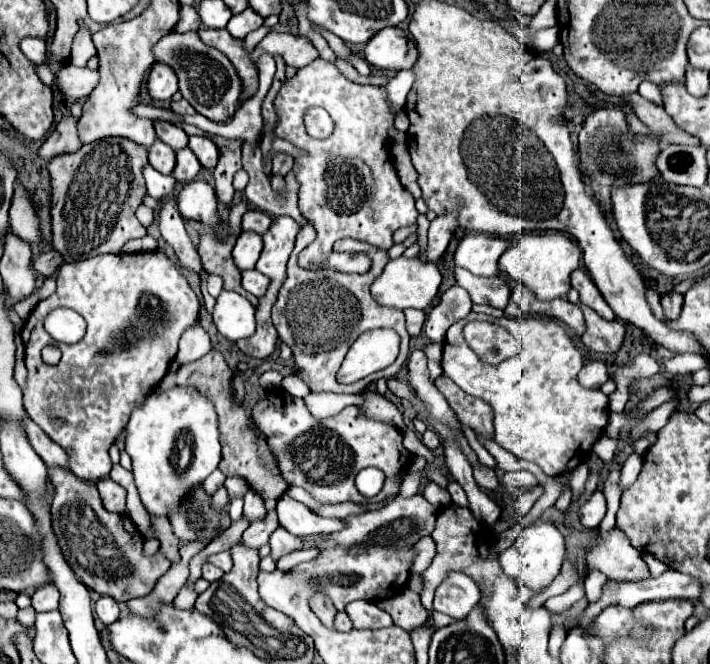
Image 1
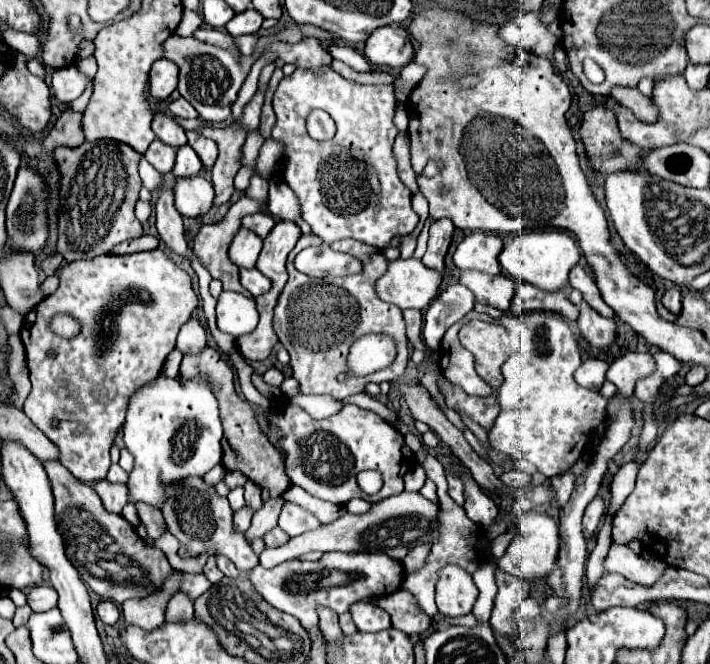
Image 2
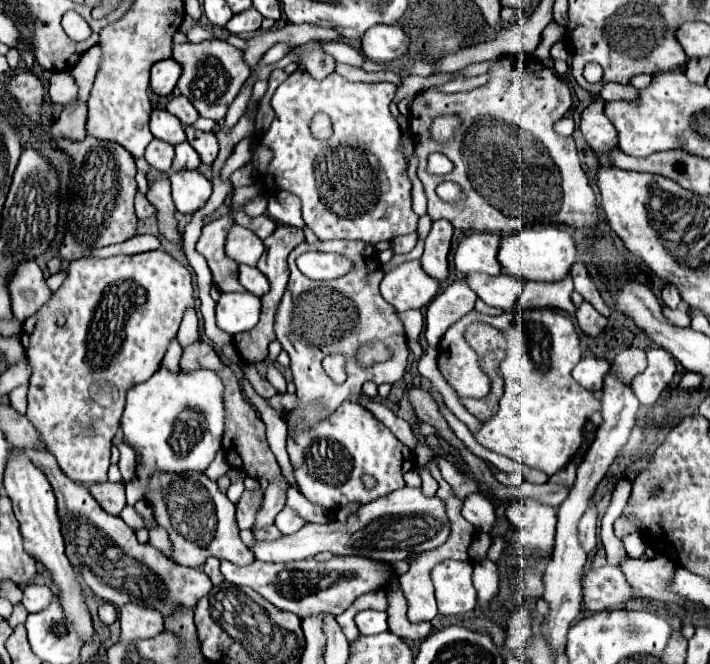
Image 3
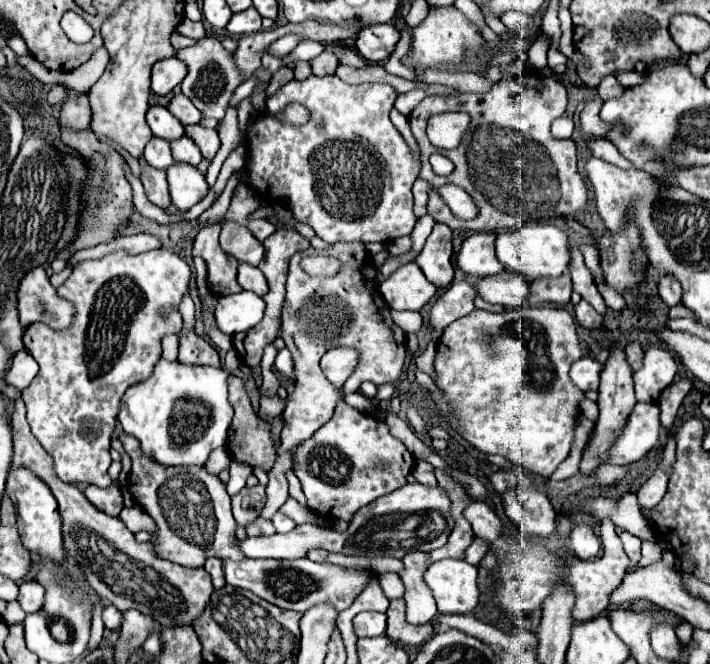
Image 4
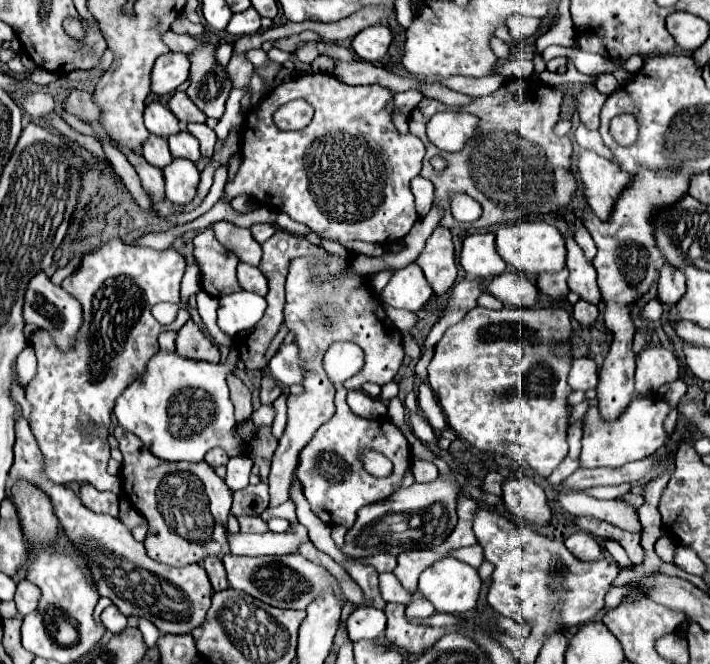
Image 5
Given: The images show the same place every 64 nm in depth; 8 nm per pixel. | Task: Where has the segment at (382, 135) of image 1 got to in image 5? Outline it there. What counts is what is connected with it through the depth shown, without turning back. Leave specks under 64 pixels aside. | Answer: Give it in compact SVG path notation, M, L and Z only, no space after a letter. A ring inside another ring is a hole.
M308 74L296 76L286 84L270 90L258 108L252 108L242 126L242 164L234 178L224 188L224 198L232 200L240 194L256 198L262 206L272 206L286 212L292 220L308 226L320 238L336 242L378 242L392 244L402 240L418 214L414 210L414 196L410 192L410 180L420 174L424 144L420 138L402 136L386 110L386 104L394 98L390 88L378 84L348 86L332 74ZM290 100L306 100L314 108L314 120L304 130L284 132L274 122L274 112Z

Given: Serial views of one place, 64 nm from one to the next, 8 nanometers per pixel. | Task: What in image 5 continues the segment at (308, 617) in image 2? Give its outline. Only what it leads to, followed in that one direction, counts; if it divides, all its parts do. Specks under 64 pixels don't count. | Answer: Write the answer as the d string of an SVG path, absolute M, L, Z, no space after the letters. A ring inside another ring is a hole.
M290 554L290 556L260 556L260 558L246 558L246 556L222 556L222 562L226 566L226 574L228 574L228 584L234 588L234 590L242 590L270 606L276 606L276 608L292 608L292 610L306 610L306 606L316 598L316 596L322 596L326 592L332 592L338 600L340 600L340 606L344 606L348 600L344 598L342 594L342 588L340 588L340 582L322 566L316 566L314 562L306 560L304 556L300 554Z

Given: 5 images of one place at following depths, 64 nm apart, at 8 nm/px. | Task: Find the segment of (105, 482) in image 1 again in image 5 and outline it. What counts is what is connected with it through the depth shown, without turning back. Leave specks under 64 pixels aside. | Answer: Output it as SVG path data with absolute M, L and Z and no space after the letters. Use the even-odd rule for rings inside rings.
M84 484L80 488L80 498L84 502L84 506L88 506L92 512L100 512L100 514L110 514L110 516L118 516L118 494L114 492L100 492L90 484Z

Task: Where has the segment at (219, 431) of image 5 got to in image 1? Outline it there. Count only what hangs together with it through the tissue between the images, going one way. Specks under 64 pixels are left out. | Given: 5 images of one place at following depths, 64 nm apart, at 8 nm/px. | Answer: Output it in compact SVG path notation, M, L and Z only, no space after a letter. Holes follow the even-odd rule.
M174 386L166 392L154 390L144 400L144 404L138 406L136 412L132 412L130 422L126 426L126 452L132 458L132 472L136 478L140 500L150 514L154 516L172 514L182 504L182 500L192 492L192 488L202 484L210 476L210 472L218 468L220 462L218 436L220 432L218 432L214 406L206 396L202 396L194 388Z

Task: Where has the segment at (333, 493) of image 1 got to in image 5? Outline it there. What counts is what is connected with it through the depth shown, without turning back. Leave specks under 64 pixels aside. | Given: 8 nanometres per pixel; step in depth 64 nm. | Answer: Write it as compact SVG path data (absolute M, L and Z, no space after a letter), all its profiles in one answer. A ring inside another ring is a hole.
M336 390L336 414L326 424L322 424L314 438L300 450L296 476L302 482L304 496L308 498L312 512L324 524L352 526L356 512L362 506L388 498L400 486L406 470L410 468L410 462L412 454L408 442L388 418L368 420L356 416L346 404L344 390ZM364 450L376 450L384 454L394 464L392 474L386 478L376 478L364 472L364 466L360 464L360 452Z

